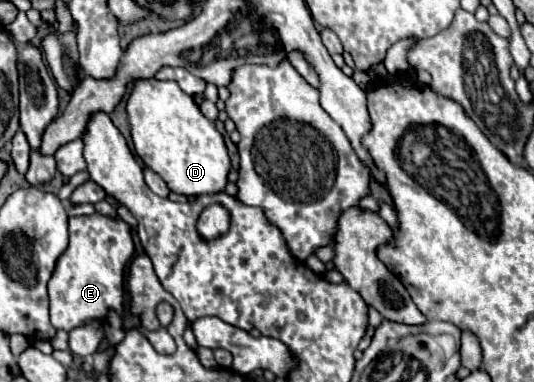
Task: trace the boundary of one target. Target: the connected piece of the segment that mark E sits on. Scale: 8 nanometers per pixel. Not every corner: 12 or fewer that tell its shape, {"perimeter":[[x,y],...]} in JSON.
{"perimeter":[[69,219],[49,279],[55,329],[123,311],[123,219]]}

